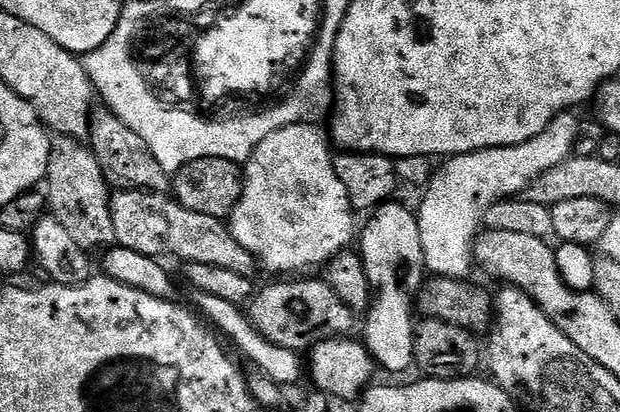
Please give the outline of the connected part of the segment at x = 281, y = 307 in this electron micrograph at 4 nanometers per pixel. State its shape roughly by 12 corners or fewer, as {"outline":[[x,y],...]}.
{"outline":[[322,277],[275,280],[253,328],[296,352],[352,333],[356,315]]}

